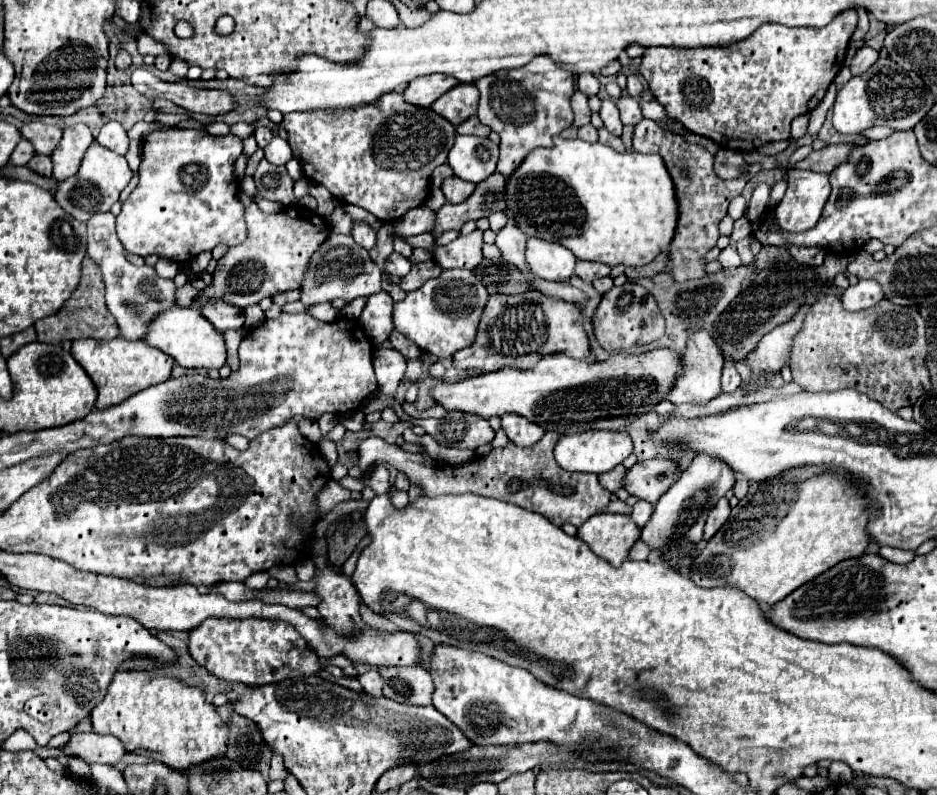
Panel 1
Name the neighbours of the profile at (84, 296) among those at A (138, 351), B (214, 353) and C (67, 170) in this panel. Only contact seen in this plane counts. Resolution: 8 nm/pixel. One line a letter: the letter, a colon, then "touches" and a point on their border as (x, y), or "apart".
A: touches (96, 339)
B: apart
C: apart

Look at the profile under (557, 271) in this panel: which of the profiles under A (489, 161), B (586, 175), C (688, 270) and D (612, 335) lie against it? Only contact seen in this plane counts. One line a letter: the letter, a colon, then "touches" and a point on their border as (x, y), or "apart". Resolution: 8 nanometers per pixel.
A: apart
B: touches (557, 243)
C: apart
D: apart

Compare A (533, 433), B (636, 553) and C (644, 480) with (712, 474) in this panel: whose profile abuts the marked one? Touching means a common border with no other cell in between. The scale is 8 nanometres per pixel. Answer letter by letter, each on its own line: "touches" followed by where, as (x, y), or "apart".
A: apart
B: touches (646, 545)
C: touches (669, 488)

